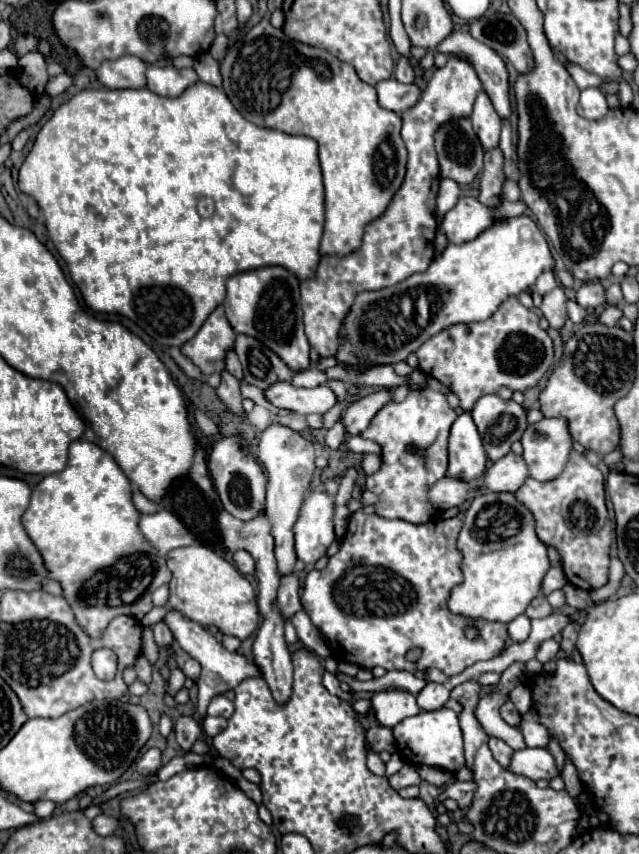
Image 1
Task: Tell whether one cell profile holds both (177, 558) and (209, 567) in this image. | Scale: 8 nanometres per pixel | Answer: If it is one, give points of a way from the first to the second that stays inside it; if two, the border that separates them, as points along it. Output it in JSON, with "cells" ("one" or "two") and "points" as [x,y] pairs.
{"cells":"one","points":[[194,554]]}

